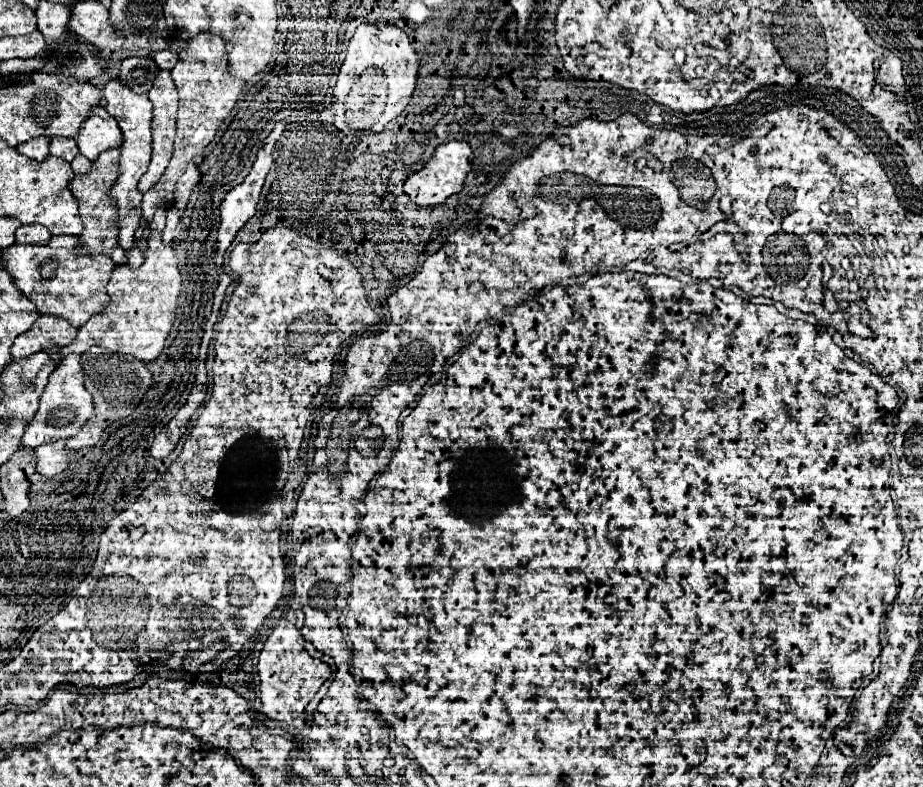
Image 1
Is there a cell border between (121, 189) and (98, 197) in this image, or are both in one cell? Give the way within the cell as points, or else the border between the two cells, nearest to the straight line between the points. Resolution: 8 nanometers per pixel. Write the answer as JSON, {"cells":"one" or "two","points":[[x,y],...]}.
{"cells":"two","points":[[119,147],[121,154],[118,160],[118,177],[115,177],[108,196],[111,203],[115,204],[115,211],[117,211],[118,244],[126,253]]}

